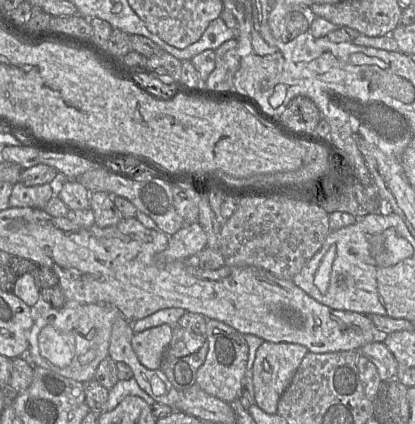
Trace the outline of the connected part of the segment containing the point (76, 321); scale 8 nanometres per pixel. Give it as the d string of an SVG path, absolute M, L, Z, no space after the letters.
M67 301L60 309L49 306L48 309L41 309L39 316L33 320L28 342L28 350L20 358L26 360L34 367L41 367L51 370L63 377L85 383L94 379L99 363L109 356L109 343L112 325L115 317L120 311L114 306L104 304L81 304L76 301Z

